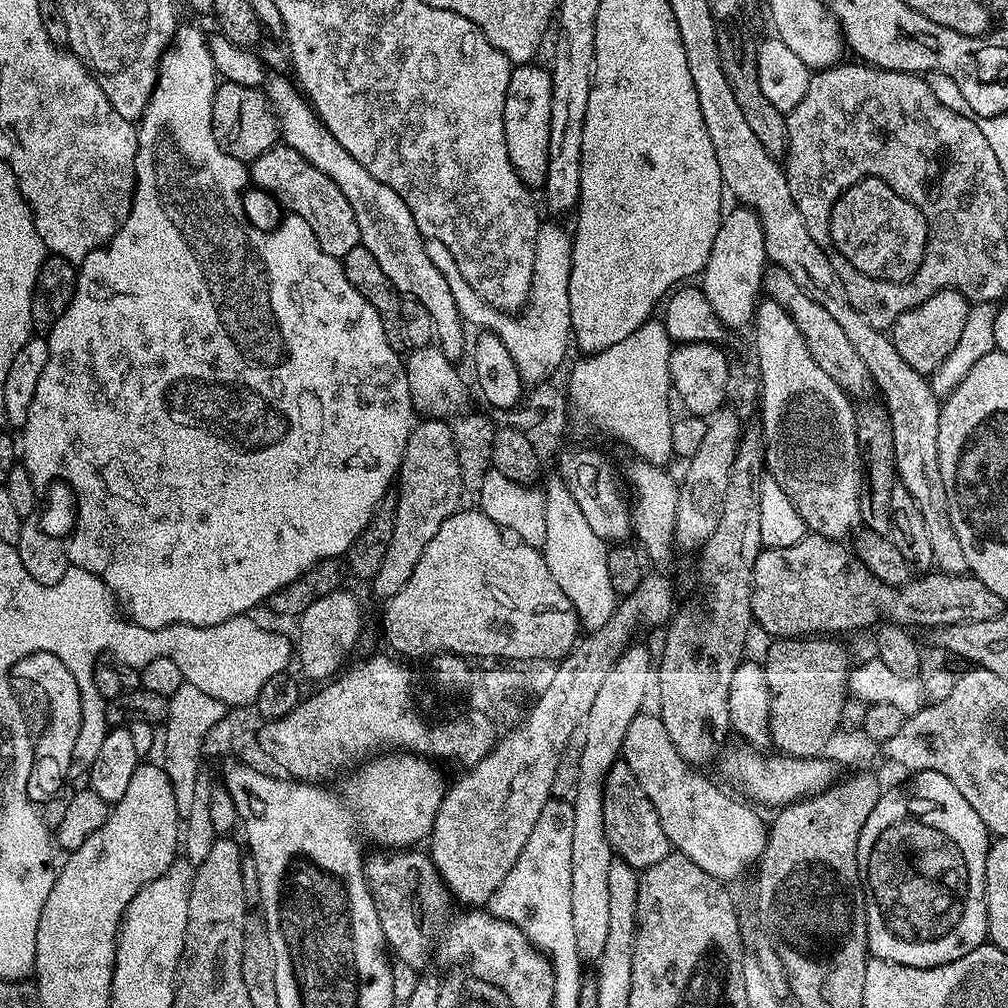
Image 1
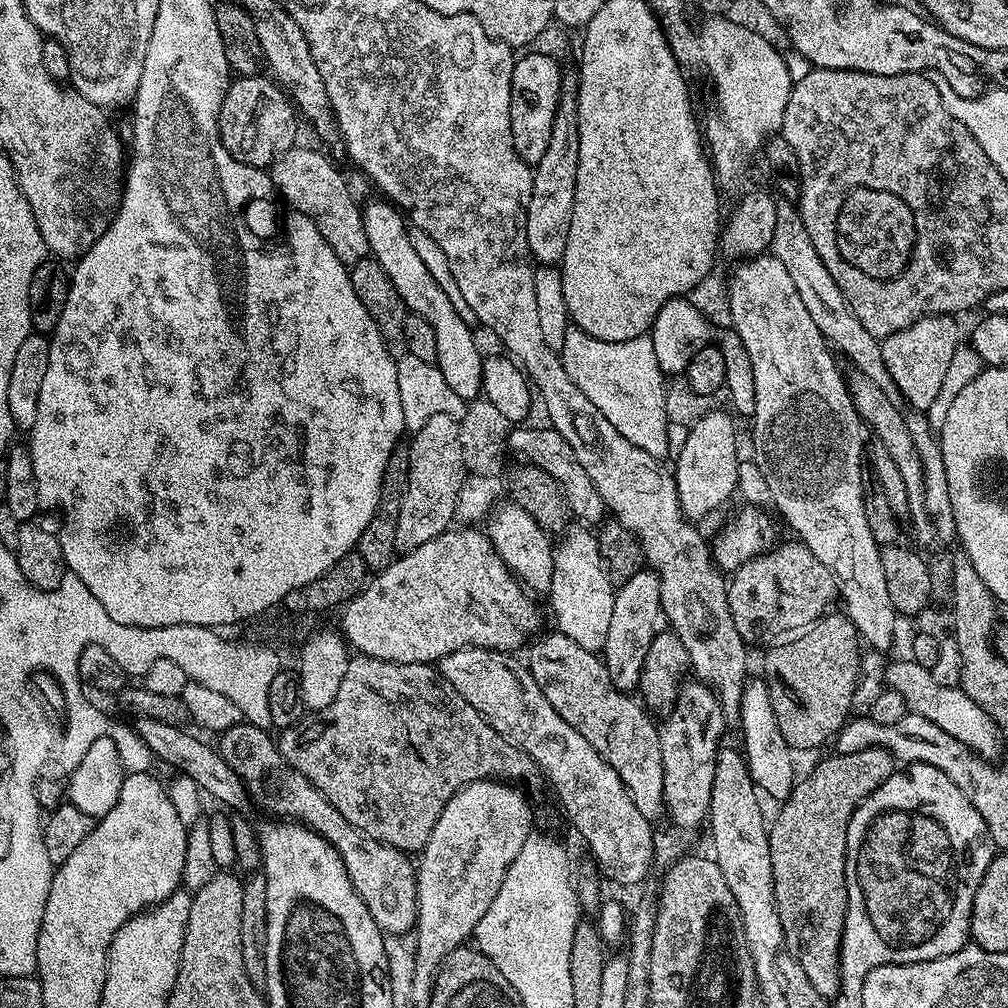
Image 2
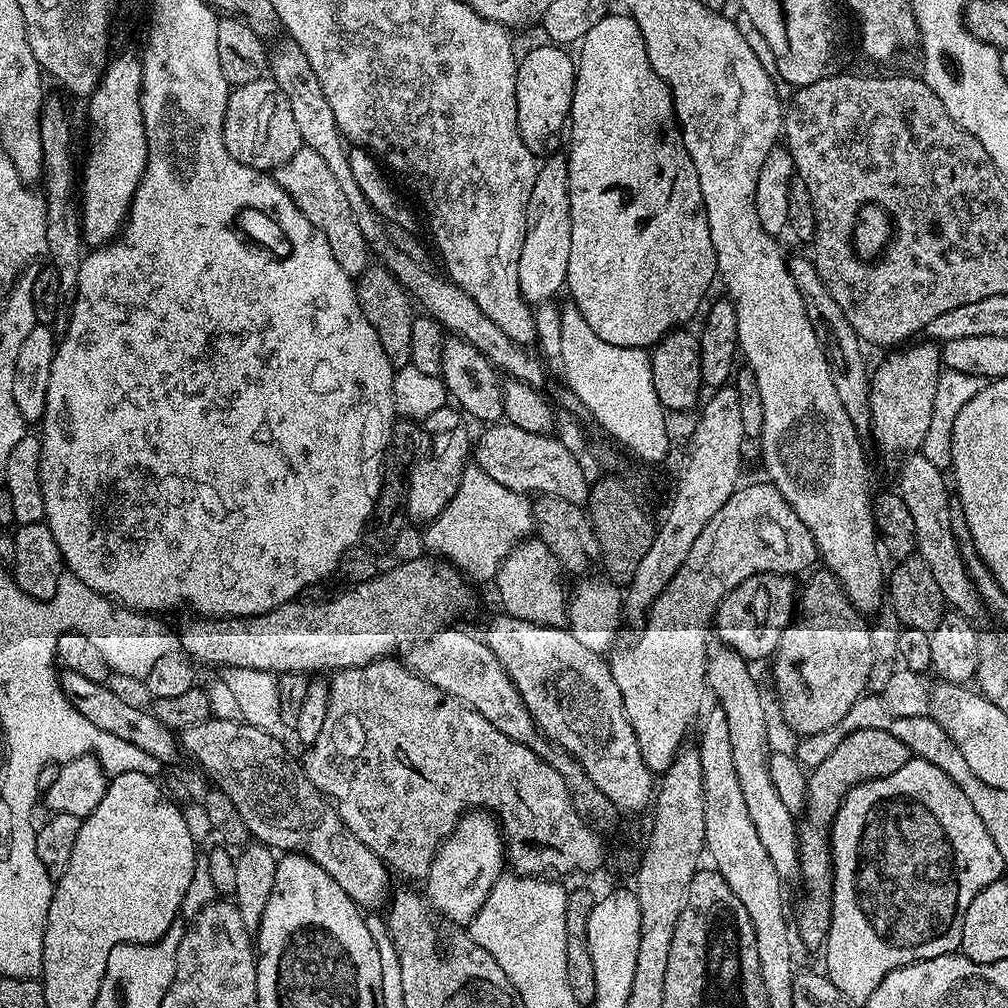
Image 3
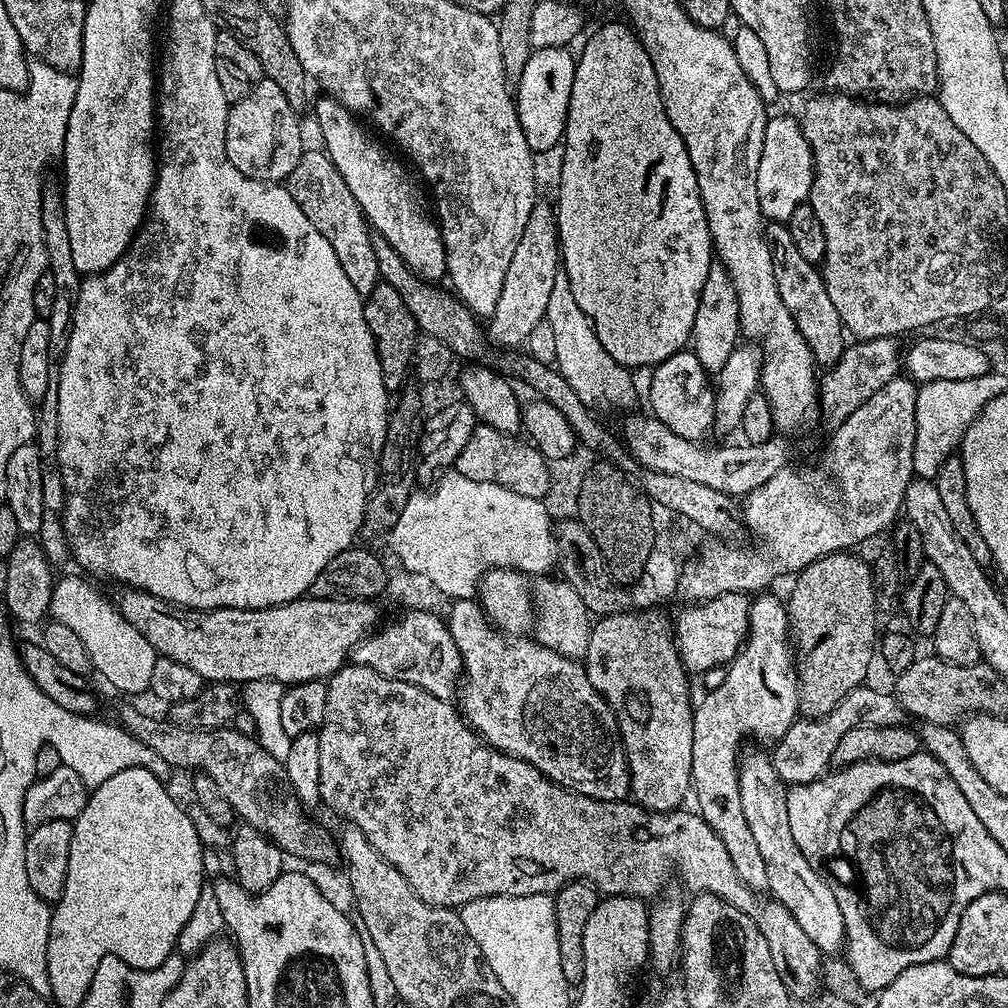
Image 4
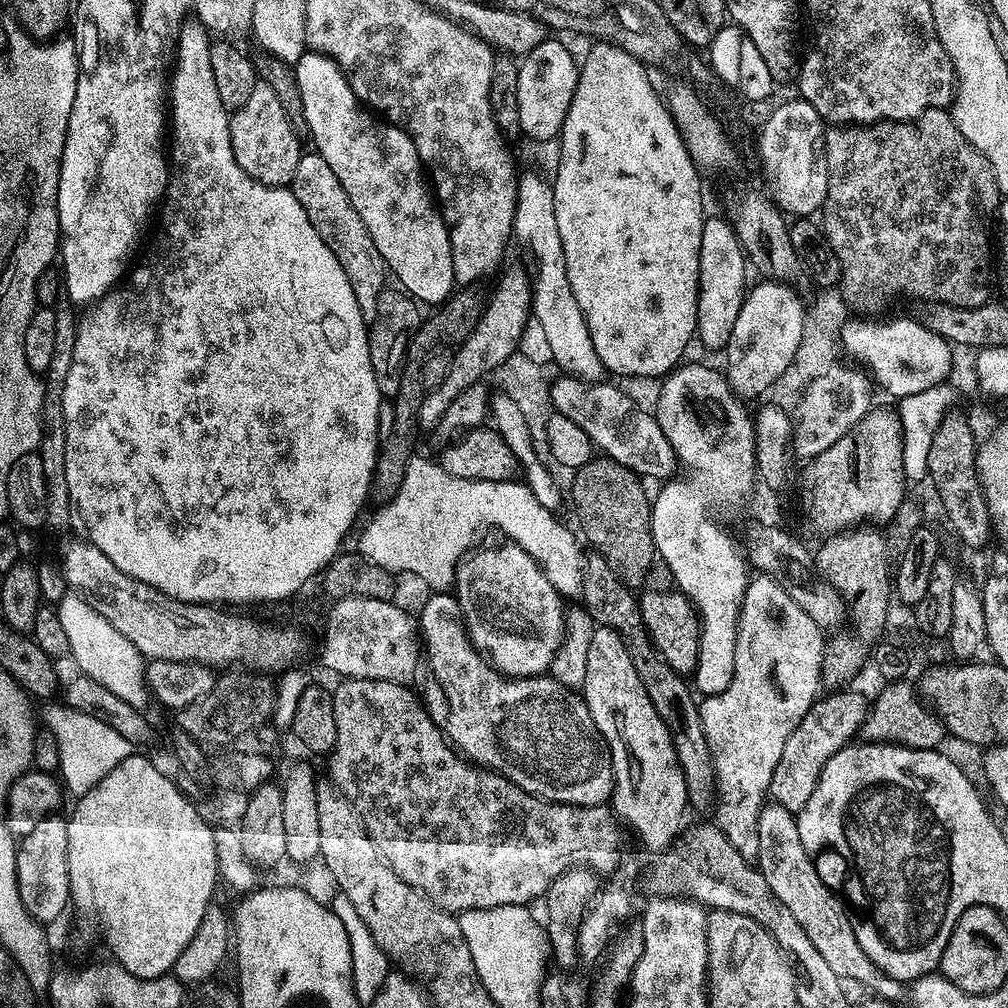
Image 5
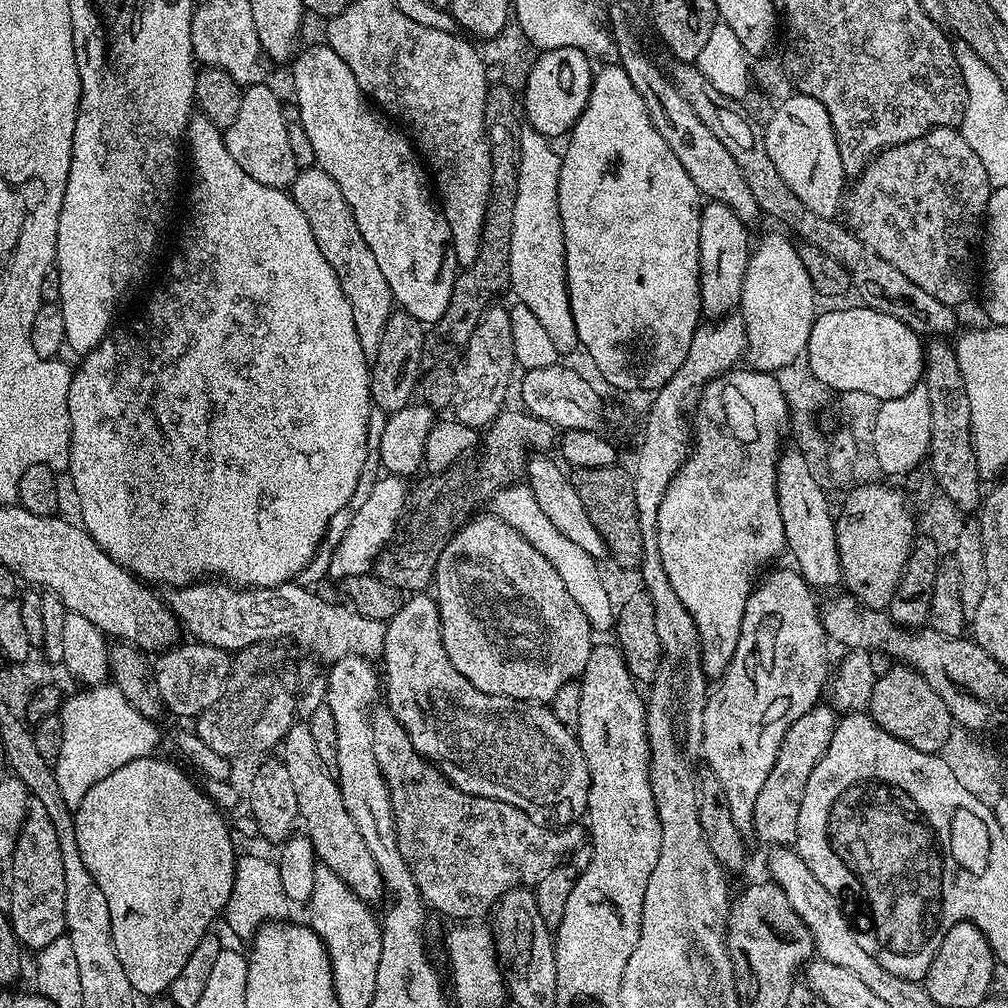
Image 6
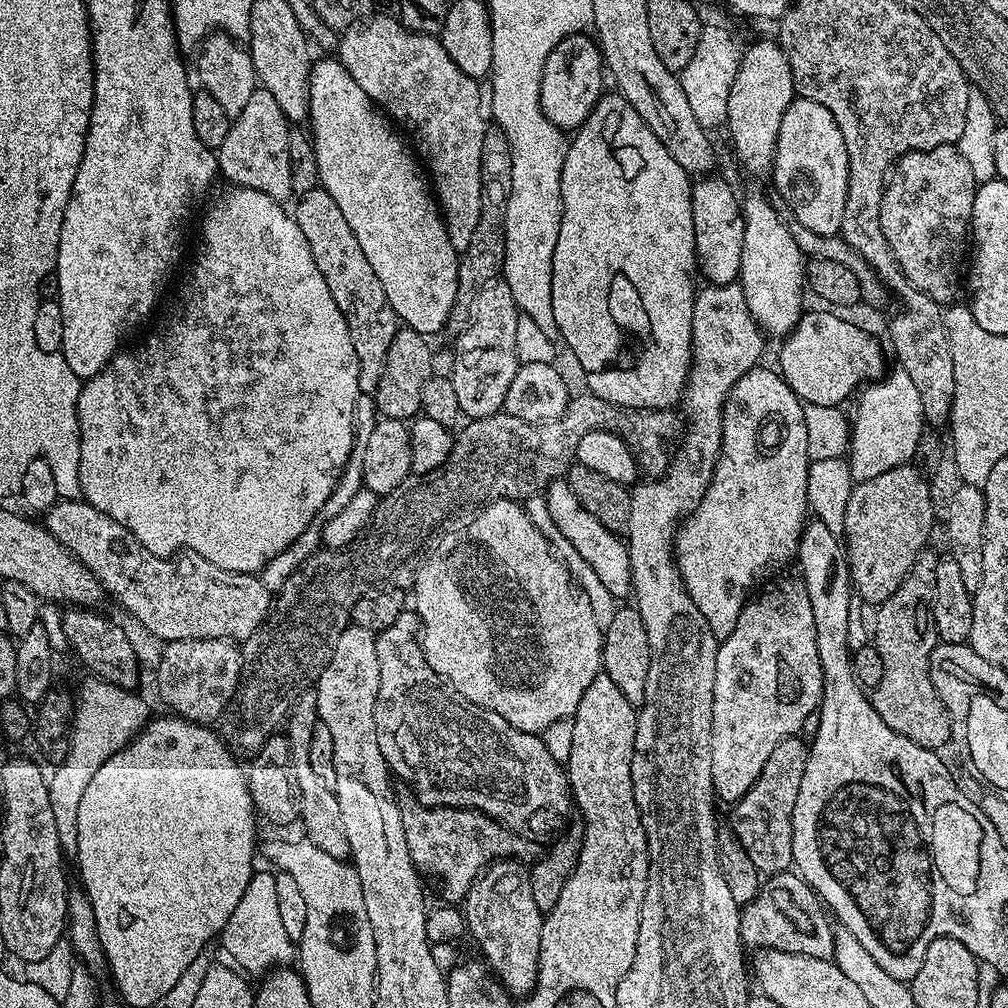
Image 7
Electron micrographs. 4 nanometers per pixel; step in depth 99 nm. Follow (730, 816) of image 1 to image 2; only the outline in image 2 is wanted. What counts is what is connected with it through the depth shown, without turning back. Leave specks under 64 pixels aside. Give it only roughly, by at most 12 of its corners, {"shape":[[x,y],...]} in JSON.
{"shape":[[558,630],[527,649],[546,702],[663,817],[660,729],[597,653]]}

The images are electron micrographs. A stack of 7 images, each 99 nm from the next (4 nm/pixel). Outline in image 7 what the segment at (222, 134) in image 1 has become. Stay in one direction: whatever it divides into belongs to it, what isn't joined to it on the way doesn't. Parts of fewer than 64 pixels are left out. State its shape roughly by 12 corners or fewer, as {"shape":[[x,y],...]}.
{"shape":[[257,87],[218,149],[218,172],[284,202],[290,121]]}

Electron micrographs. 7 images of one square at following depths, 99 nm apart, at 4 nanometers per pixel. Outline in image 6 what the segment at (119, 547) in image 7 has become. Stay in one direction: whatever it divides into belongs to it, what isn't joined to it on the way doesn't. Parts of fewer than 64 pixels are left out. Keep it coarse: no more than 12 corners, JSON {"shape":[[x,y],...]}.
{"shape":[[199,580],[166,603],[229,654],[291,642],[328,666],[383,657],[385,621],[300,582]]}

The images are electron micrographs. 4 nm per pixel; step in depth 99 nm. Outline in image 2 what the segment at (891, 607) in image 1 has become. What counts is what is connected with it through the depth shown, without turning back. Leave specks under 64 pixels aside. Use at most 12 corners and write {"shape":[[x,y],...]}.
{"shape":[[781,543],[728,580],[746,642],[772,646],[838,600],[802,543]]}

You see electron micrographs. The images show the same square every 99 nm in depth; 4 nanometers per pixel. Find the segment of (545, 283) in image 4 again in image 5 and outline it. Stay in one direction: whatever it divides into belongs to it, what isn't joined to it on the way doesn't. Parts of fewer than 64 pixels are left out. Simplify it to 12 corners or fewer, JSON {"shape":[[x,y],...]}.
{"shape":[[499,273],[446,378],[425,391],[421,429],[435,429],[462,390],[519,349],[532,316],[532,277]]}

